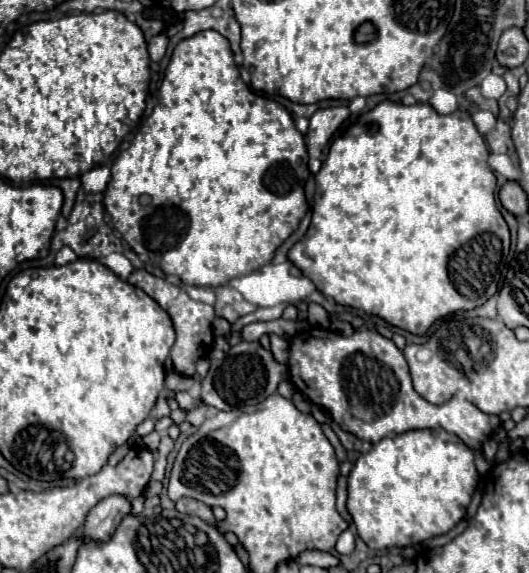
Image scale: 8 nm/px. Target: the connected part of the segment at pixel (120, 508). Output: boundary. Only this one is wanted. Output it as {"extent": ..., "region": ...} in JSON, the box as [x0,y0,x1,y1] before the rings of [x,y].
{"extent":[83,495,129,543],"region":[[[111,495],[103,499],[85,519],[83,525],[83,543],[87,541],[109,541],[111,533],[115,533],[121,519],[129,513],[129,501],[119,495]]]}

